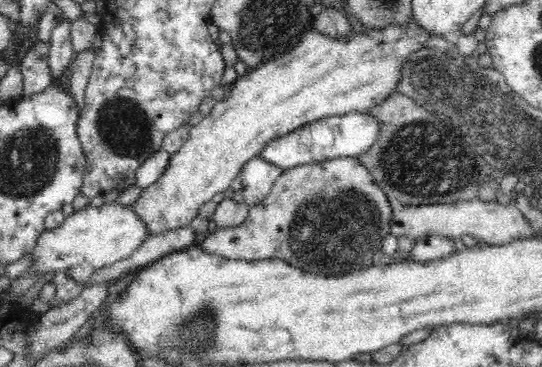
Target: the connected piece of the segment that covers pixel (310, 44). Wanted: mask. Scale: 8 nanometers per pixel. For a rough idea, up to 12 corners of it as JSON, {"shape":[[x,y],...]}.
{"shape":[[311,27],[190,127],[129,208],[186,225],[267,144],[364,113],[431,39]]}

